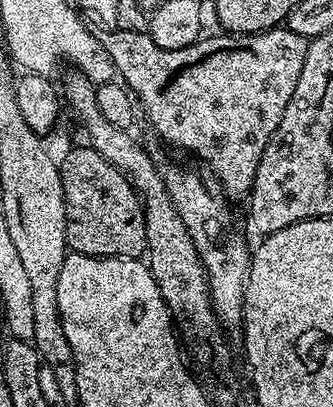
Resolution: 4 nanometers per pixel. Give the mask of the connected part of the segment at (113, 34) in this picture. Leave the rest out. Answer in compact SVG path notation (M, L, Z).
M125 26L115 31L101 31L99 38L106 54L110 54L119 79L130 89L139 107L144 107L161 138L180 148L189 148L198 159L205 160L209 170L220 179L219 187L229 201L235 202L239 196L240 199L247 197L252 190L262 150L278 122L282 122L282 114L294 94L298 74L302 74L309 41L280 26L267 32L241 35L225 48L208 48L205 52L200 52L199 43L182 50L162 50L147 31L131 32Z

